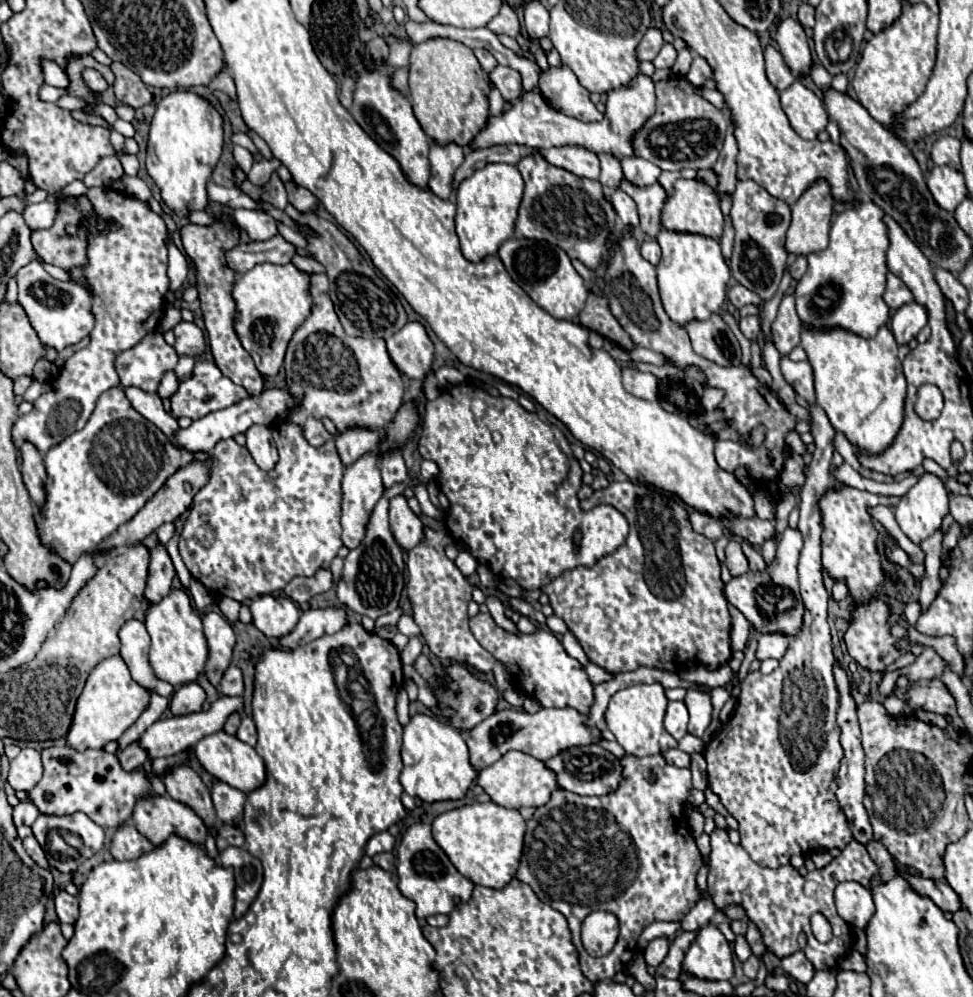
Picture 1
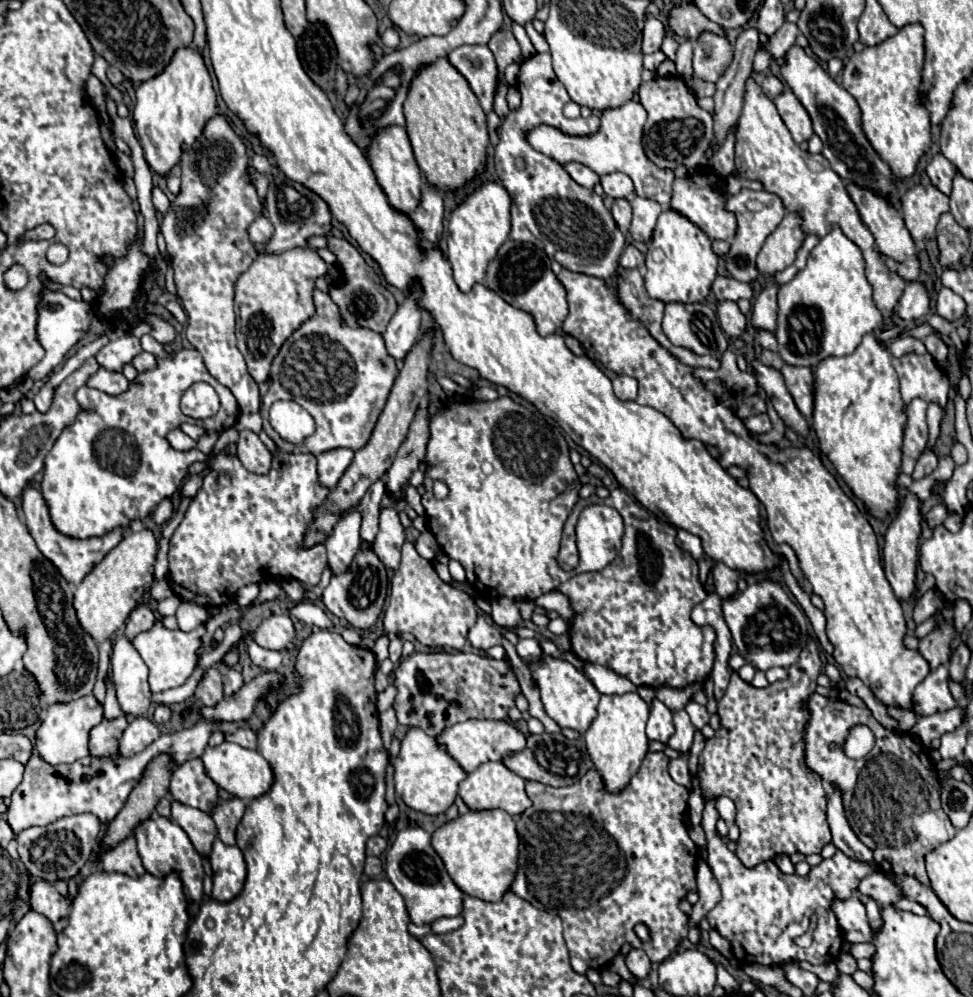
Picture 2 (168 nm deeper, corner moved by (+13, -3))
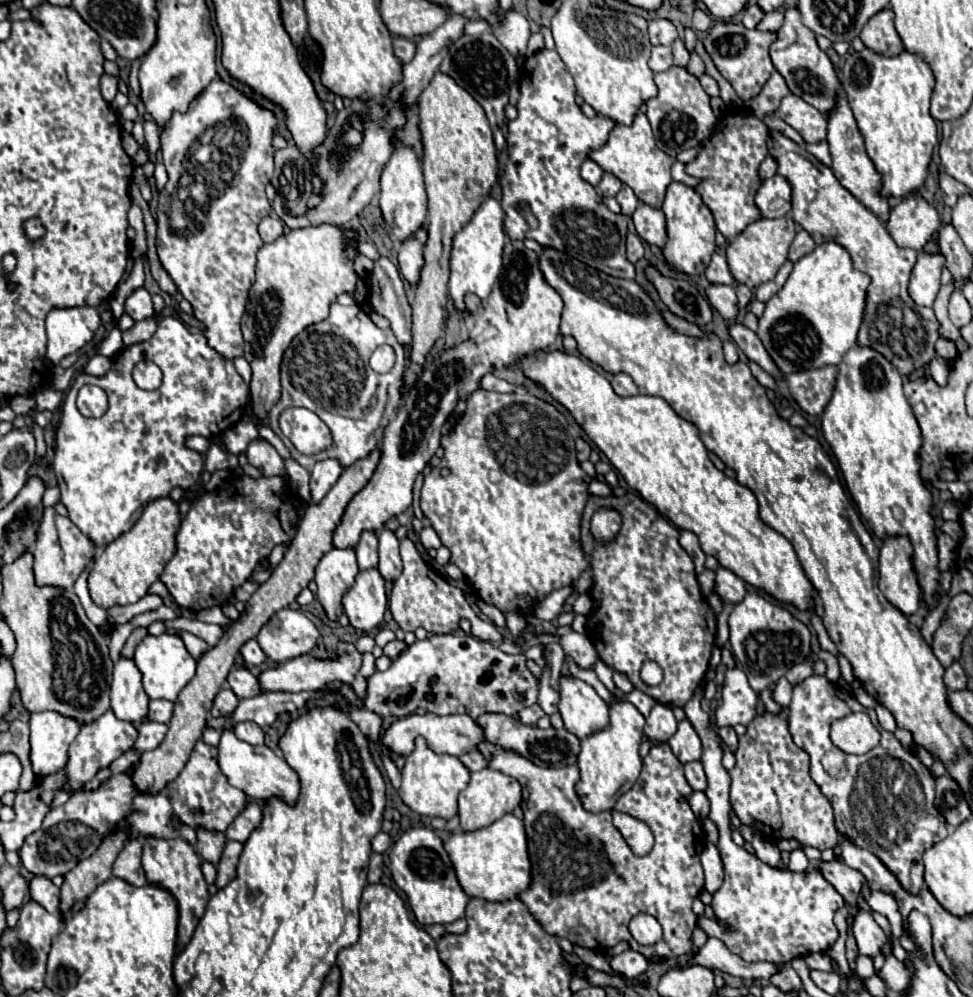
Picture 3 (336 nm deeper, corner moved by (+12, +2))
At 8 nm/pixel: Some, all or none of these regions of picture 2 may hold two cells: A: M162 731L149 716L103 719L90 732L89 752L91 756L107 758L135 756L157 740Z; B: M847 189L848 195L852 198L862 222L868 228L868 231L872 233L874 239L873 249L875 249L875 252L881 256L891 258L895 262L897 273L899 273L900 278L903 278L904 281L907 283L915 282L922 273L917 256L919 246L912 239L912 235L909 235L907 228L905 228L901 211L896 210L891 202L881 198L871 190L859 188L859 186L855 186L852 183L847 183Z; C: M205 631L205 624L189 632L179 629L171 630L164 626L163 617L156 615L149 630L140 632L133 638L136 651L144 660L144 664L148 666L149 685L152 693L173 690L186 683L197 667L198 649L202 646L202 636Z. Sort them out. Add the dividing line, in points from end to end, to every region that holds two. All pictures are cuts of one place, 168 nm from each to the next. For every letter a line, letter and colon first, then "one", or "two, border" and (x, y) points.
A: two, border (129, 720), (117, 739), (119, 755)
B: one
C: one

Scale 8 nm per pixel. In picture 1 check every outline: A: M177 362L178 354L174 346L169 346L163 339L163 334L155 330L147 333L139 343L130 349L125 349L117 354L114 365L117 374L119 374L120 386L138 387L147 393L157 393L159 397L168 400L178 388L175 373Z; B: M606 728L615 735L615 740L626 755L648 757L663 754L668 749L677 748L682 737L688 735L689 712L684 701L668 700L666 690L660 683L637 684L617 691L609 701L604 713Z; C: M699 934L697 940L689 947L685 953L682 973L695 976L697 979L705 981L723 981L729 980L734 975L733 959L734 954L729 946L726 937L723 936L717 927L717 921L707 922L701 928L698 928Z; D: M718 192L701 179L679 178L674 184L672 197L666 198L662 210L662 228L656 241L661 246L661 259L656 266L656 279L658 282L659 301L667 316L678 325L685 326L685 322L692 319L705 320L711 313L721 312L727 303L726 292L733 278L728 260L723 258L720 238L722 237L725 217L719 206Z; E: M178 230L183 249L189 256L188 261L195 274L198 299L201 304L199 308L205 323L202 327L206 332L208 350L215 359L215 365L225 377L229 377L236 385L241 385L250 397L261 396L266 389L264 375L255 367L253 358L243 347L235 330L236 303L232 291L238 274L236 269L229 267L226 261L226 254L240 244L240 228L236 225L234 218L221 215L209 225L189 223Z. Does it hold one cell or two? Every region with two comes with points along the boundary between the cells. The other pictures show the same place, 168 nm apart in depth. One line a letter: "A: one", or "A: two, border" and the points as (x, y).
A: two, border (174, 370), (168, 370), (161, 377), (156, 392)
B: two, border (668, 700), (662, 724), (664, 730), (678, 741)
C: one
D: two, border (662, 228), (696, 232), (719, 240)
E: one

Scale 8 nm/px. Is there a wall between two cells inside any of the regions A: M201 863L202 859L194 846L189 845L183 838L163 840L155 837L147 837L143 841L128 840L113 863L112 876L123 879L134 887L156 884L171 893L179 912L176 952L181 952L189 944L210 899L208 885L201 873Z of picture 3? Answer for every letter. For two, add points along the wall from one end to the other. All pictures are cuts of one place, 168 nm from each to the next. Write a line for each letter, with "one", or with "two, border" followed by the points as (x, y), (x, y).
A: two, border (142, 841), (141, 868), (148, 883)

